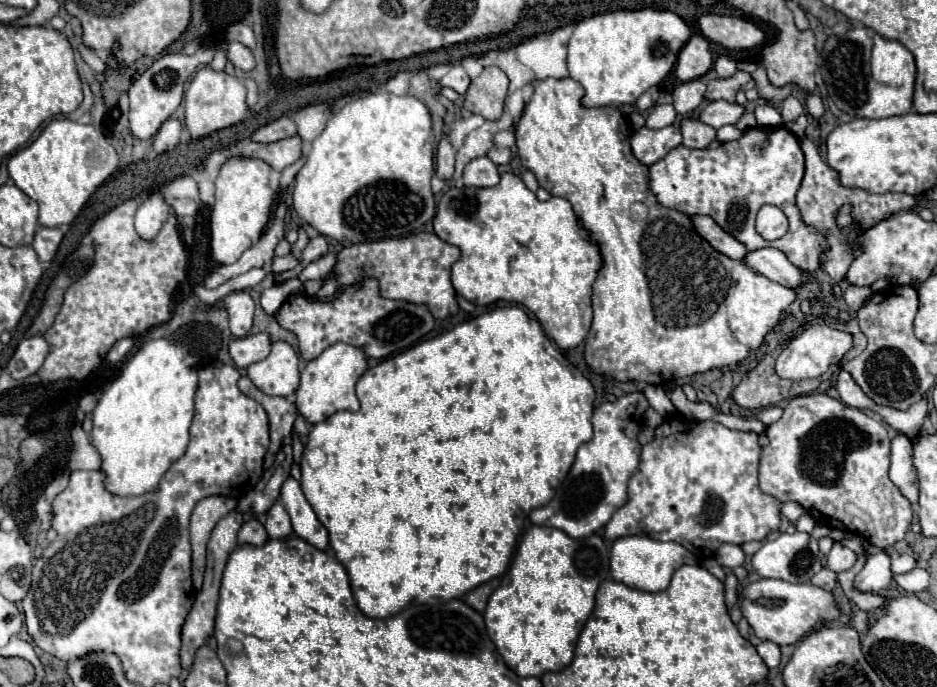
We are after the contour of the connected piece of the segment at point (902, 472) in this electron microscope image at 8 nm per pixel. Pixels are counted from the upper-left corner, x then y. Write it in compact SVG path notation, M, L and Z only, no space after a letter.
M896 435L892 439L890 479L912 505L918 505L918 477L912 461L912 441L904 435Z

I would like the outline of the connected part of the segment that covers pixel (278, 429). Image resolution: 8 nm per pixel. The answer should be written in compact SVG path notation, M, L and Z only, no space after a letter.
M246 375L240 377L238 387L244 395L256 399L268 413L268 419L270 419L270 449L264 457L264 467L268 469L274 463L276 453L280 451L280 445L282 445L282 439L284 439L282 431L290 431L292 425L294 425L294 419L298 415L296 407L286 397L272 397L272 395L262 393L258 387L254 387L254 383Z

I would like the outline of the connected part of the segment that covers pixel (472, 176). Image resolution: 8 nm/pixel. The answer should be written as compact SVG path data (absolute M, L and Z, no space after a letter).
M476 157L464 169L464 183L472 187L492 187L500 181L500 171L490 157Z

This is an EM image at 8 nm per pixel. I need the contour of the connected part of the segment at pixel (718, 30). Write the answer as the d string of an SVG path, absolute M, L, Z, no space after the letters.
M702 15L700 33L726 49L752 49L764 41L764 33L750 21L730 15Z

